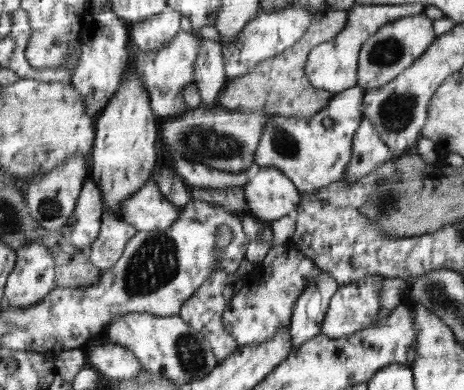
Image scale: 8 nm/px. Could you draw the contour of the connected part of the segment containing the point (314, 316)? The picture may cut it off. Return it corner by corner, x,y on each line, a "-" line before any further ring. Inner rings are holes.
322,271
318,279
310,283
307,290
300,295
288,329
293,351
321,333
331,296
338,286
328,271

